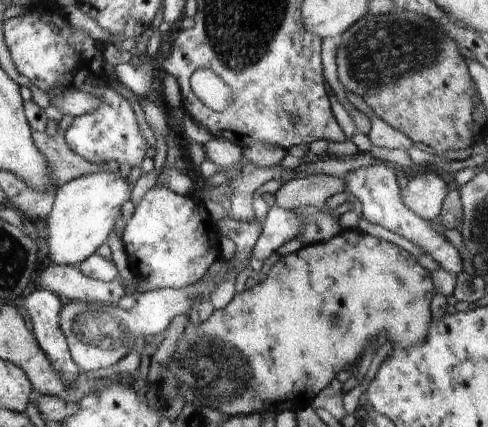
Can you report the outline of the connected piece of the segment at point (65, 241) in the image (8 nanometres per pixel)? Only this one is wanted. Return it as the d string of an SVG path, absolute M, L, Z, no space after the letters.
M112 172L87 175L55 188L52 209L45 218L48 230L49 263L79 266L85 259L97 254L115 226L124 202L131 199L133 186Z

